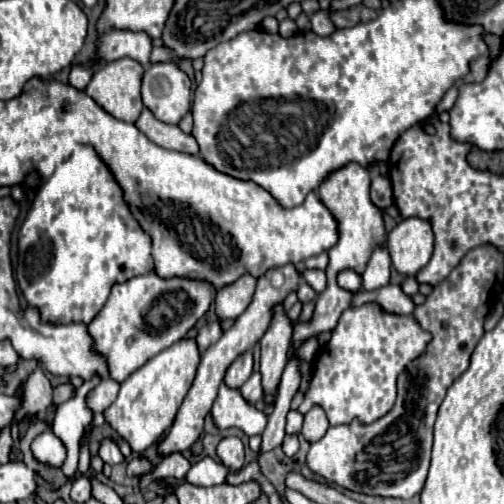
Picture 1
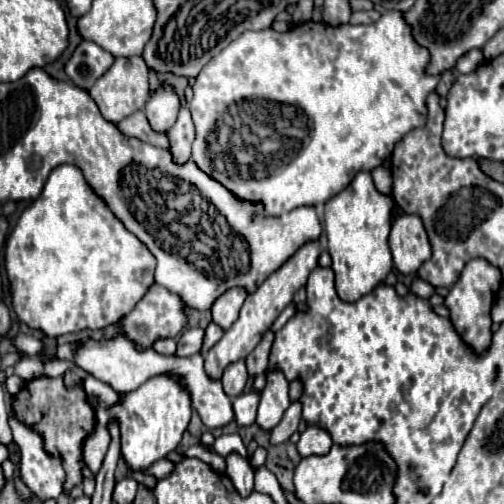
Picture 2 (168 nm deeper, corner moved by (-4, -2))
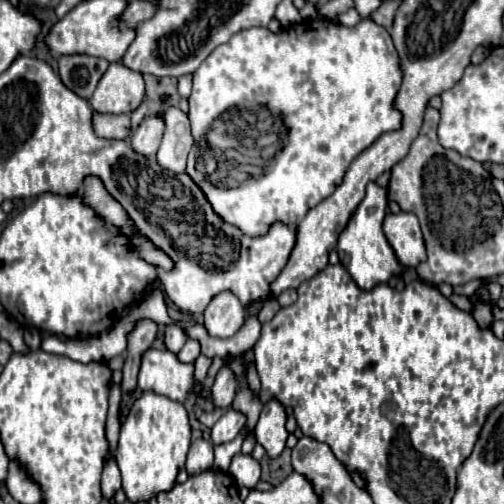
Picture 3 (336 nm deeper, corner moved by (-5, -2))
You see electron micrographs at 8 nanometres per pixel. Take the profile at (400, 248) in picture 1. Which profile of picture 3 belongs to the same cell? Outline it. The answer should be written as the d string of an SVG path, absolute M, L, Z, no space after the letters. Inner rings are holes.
M411 212L387 214L383 222L383 230L401 266L415 268L419 262L427 258L423 234L415 214Z

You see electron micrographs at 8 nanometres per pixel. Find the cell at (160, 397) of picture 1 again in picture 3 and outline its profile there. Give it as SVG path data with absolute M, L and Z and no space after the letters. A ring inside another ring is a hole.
M151 390L143 392L133 402L127 420L121 426L119 446L115 454L127 498L139 502L149 500L161 490L169 490L175 484L179 468L185 466L189 440L191 440L191 426L185 406Z

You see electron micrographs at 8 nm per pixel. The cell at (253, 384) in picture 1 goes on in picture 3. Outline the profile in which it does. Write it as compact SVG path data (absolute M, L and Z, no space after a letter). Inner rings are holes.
M229 408L219 418L219 422L211 428L211 440L213 440L213 444L221 444L221 442L233 440L239 434L239 430L243 430L245 424L247 424L247 418L243 418L243 412L235 410L235 408Z

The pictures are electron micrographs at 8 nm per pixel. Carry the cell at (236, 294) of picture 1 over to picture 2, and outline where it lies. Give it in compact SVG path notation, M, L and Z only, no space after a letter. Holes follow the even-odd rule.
M230 288L226 290L214 304L212 304L212 320L222 328L228 330L236 318L238 310L242 308L242 302L246 298L246 290L242 288Z

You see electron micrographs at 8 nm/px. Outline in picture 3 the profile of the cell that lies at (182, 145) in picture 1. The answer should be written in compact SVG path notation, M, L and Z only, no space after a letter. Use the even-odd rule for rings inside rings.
M95 112L93 126L101 138L125 140L131 136L131 118L127 114L113 116L113 114L97 114Z

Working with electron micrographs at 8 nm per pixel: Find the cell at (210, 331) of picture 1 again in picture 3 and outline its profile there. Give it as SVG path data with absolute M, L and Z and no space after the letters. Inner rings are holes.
M167 326L167 330L165 330L165 346L167 346L167 350L177 354L185 346L185 342L187 342L187 334L179 326Z

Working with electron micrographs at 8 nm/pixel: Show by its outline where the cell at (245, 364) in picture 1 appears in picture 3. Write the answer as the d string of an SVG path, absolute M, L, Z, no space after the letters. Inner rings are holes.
M223 366L217 376L215 376L215 382L213 382L213 388L211 388L211 402L219 408L229 408L233 398L235 398L235 392L237 392L237 374L229 368L229 366Z

